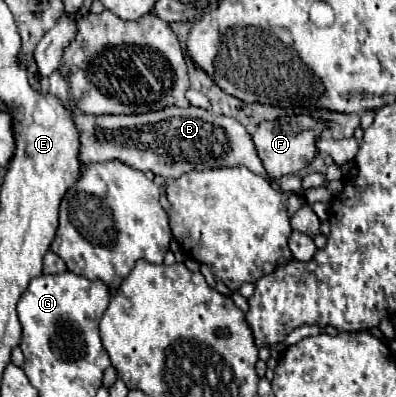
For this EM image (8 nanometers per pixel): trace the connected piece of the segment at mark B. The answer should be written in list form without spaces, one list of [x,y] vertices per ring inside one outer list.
[[[167,106],[147,114],[121,116],[89,116],[73,114],[81,130],[79,160],[87,166],[93,162],[121,160],[141,172],[151,170],[155,176],[179,178],[189,170],[245,166],[255,174],[265,176],[265,168],[255,152],[251,136],[235,118],[213,116],[203,108]]]

